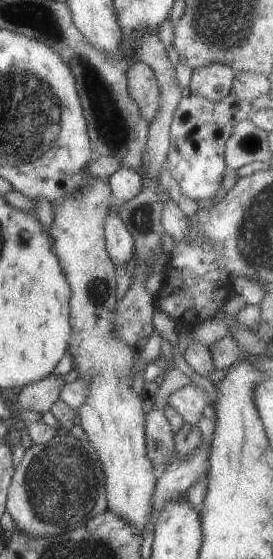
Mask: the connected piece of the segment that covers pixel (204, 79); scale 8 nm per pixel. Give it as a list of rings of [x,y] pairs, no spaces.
[[[209,61],[205,67],[197,67],[192,73],[190,95],[201,95],[217,103],[232,92],[235,70],[229,65]]]

